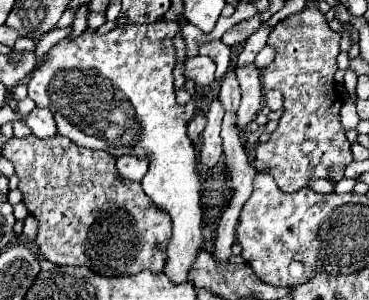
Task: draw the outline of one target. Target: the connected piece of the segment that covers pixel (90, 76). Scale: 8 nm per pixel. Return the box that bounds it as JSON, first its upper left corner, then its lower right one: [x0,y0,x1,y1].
[28,20,204,282]

